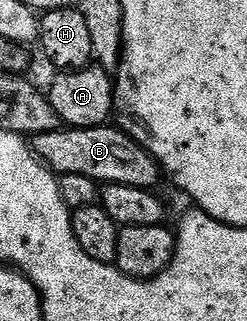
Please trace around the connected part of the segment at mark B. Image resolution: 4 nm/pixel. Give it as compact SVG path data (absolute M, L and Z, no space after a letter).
M115 124L84 130L60 128L34 135L29 145L35 151L36 158L56 175L89 176L89 180L96 184L116 182L142 190L155 190L161 179L159 161Z

